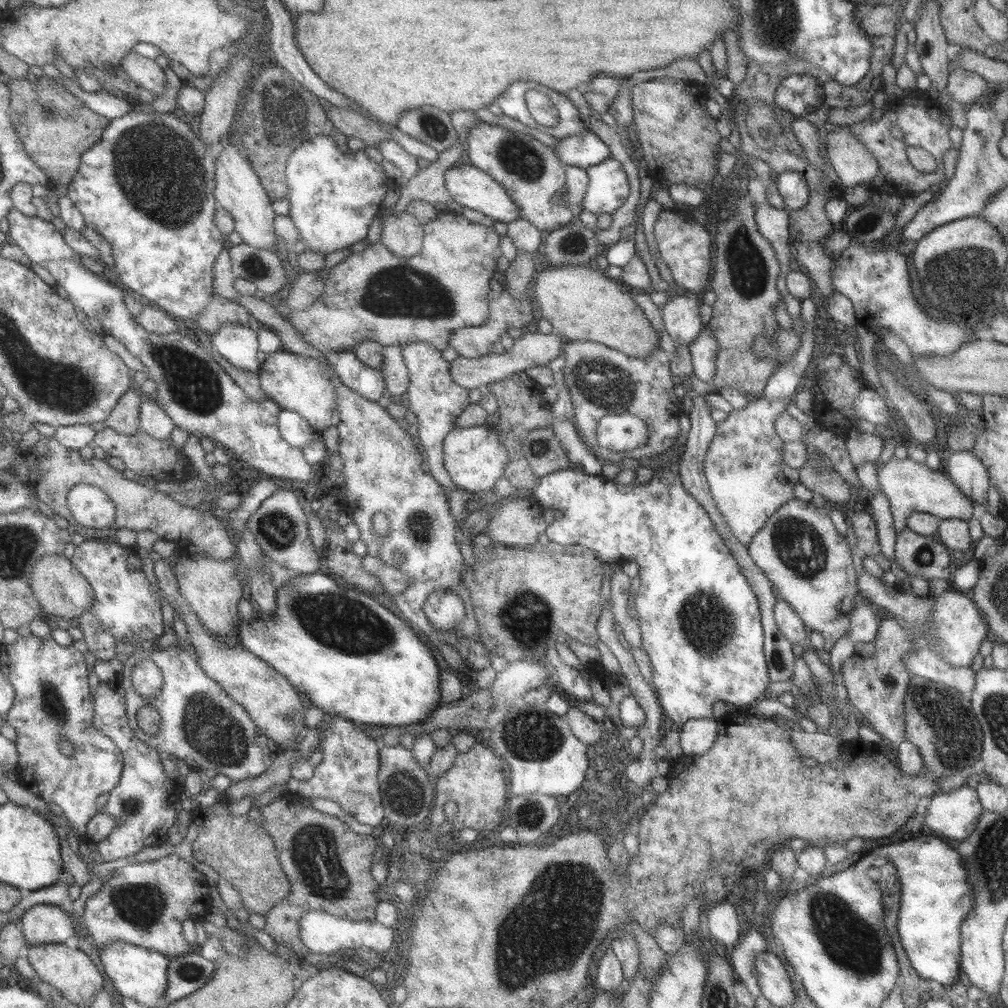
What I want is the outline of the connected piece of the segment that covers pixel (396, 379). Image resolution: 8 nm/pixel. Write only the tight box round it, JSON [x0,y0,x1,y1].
[382,345,410,399]

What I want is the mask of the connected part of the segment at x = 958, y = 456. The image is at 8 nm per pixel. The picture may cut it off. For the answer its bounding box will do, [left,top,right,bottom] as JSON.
[945,451,990,510]

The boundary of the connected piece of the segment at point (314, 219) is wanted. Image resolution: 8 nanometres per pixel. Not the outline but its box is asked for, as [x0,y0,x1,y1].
[287,134,395,254]

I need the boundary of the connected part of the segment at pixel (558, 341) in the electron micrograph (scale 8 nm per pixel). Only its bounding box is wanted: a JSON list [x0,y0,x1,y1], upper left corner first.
[450,330,566,391]

